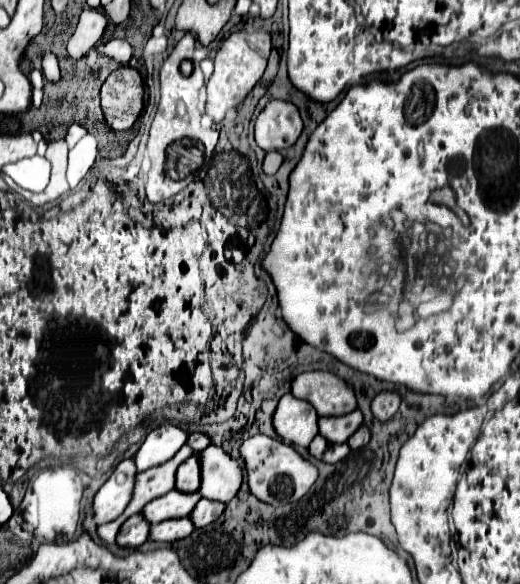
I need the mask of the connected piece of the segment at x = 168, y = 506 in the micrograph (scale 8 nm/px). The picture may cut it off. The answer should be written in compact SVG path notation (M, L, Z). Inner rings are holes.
M171 490L169 494L151 500L145 508L143 514L147 518L147 522L157 524L169 518L183 518L189 516L191 510L195 508L195 504L201 500L199 492L179 492L179 490Z

